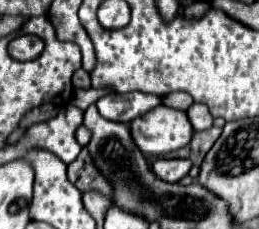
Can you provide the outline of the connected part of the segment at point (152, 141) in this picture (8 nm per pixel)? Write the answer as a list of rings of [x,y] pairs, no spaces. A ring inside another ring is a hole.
[[[157,107],[147,115],[131,121],[131,133],[145,155],[165,155],[185,147],[193,139],[193,127],[185,111]]]

